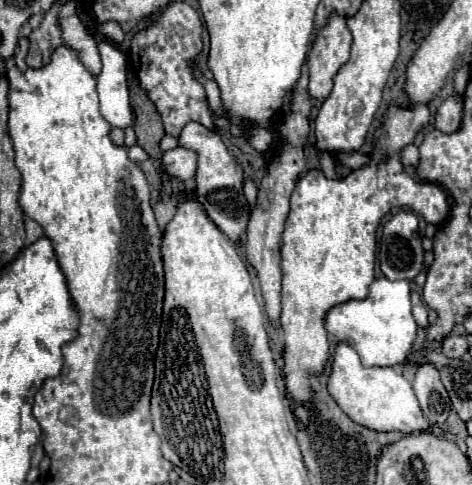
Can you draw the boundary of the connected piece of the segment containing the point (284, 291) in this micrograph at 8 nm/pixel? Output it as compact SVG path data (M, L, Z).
M416 105L414 109L392 107L392 109L384 115L384 123L382 123L382 127L376 131L376 139L374 139L376 147L374 147L374 151L372 151L372 161L370 161L366 167L362 167L362 169L350 173L350 175L348 175L346 179L342 179L342 181L326 179L326 177L322 175L322 171L312 169L312 171L308 171L308 173L298 181L298 185L296 185L296 189L294 189L294 193L292 193L292 199L290 199L290 215L288 215L286 229L284 229L284 235L282 235L282 263L280 263L280 267L282 267L280 325L282 325L282 333L284 333L284 385L286 385L286 393L290 395L290 403L294 405L294 417L296 417L300 423L308 423L308 417L316 415L316 413L310 409L310 405L312 405L312 385L310 385L310 379L312 379L312 377L318 377L318 375L326 369L326 363L328 363L328 357L330 357L328 333L326 333L326 329L324 329L324 327L326 327L326 325L324 325L324 321L326 321L326 313L328 313L332 307L342 305L342 303L346 303L346 301L352 301L352 299L366 299L366 297L368 297L368 287L370 287L370 283L374 281L374 263L376 263L376 257L374 257L374 255L376 255L376 229L378 229L380 219L382 219L382 217L392 209L392 205L394 205L394 207L396 207L396 205L410 207L410 209L414 209L416 213L424 215L424 219L426 219L428 223L434 223L434 225L444 223L446 217L448 217L450 207L448 207L446 193L444 193L438 185L430 183L430 181L416 181L416 179L412 179L412 177L406 173L406 169L400 165L400 155L398 155L400 149L402 149L404 145L408 145L408 143L414 143L418 131L422 131L428 123L430 123L430 109L428 109L428 105Z

